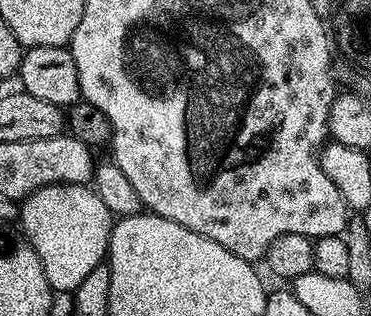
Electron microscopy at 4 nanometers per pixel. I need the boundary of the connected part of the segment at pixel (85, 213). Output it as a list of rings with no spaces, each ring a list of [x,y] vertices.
[[[51,184],[34,190],[24,197],[18,217],[18,224],[24,227],[23,239],[38,254],[53,293],[72,293],[94,266],[105,263],[113,223],[102,198],[82,184]]]

